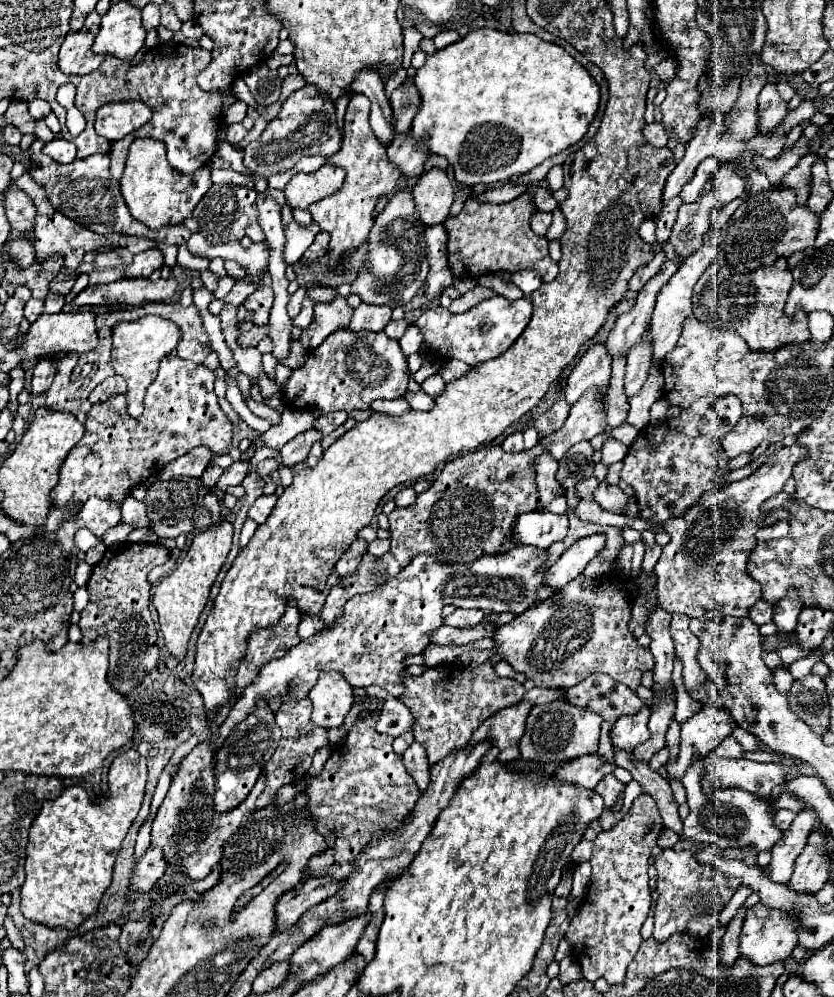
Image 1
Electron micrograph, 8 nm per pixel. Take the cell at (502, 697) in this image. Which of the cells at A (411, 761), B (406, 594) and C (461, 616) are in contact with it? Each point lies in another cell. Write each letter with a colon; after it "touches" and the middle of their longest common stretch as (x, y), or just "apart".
A: touches (425, 750)
B: touches (401, 683)
C: apart

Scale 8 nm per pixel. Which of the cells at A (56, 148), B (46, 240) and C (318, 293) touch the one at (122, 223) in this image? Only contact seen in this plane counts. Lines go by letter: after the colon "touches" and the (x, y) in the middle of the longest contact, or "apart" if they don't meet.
A: touches (55, 160)
B: touches (75, 220)
C: apart

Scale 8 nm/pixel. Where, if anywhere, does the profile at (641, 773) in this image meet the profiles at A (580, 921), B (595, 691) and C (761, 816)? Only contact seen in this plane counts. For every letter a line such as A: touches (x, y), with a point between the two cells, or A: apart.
A: touches (656, 808)
B: touches (614, 753)
C: touches (682, 828)

